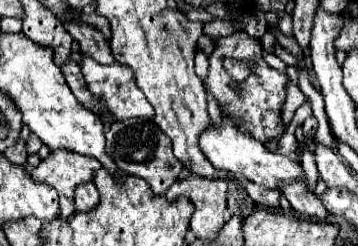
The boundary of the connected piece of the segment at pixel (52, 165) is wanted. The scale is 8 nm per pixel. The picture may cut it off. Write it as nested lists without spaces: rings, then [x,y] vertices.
[[[51,151],[47,159],[43,159],[33,171],[31,177],[39,183],[47,183],[57,189],[61,219],[69,219],[75,215],[75,187],[79,183],[93,181],[95,167],[99,167],[97,159],[89,159],[85,155],[77,155],[73,151]]]

